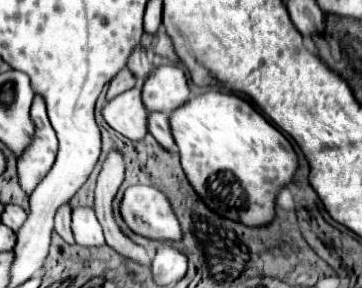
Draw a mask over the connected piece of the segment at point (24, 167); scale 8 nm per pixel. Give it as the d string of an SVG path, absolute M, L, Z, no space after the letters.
M38 94L32 102L32 120L36 124L36 138L30 144L30 150L26 150L26 154L18 160L18 184L28 196L50 172L58 150L56 132L48 120L44 98Z

